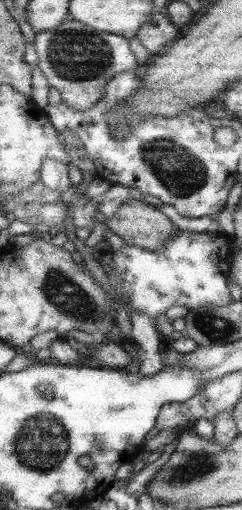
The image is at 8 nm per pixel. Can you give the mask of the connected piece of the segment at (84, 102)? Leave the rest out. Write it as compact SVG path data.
M66 19L59 26L35 34L38 68L47 77L49 86L59 90L63 103L75 111L85 111L103 97L103 89L119 72L135 72L137 58L129 47L129 39L95 30L77 20Z

